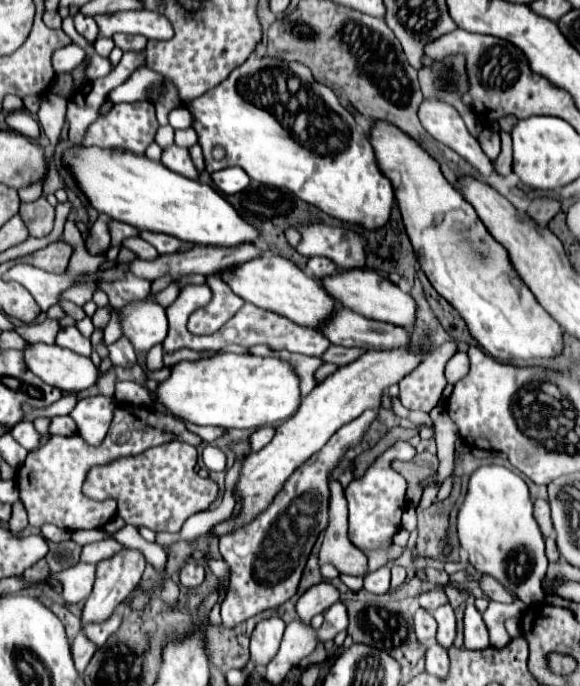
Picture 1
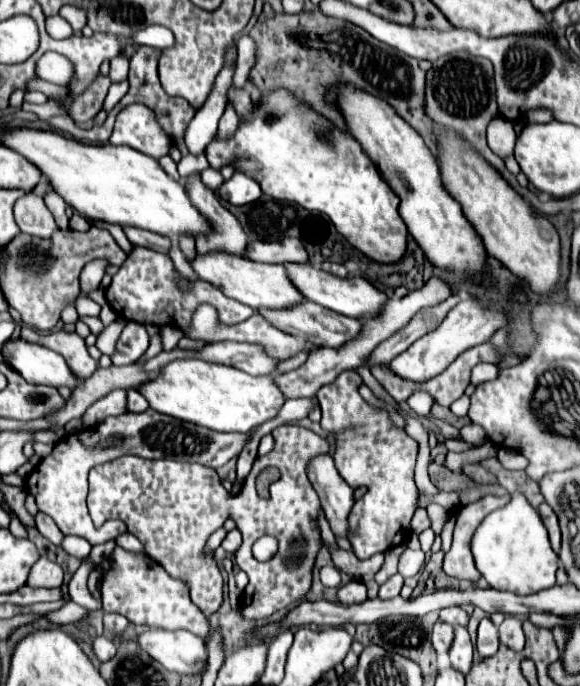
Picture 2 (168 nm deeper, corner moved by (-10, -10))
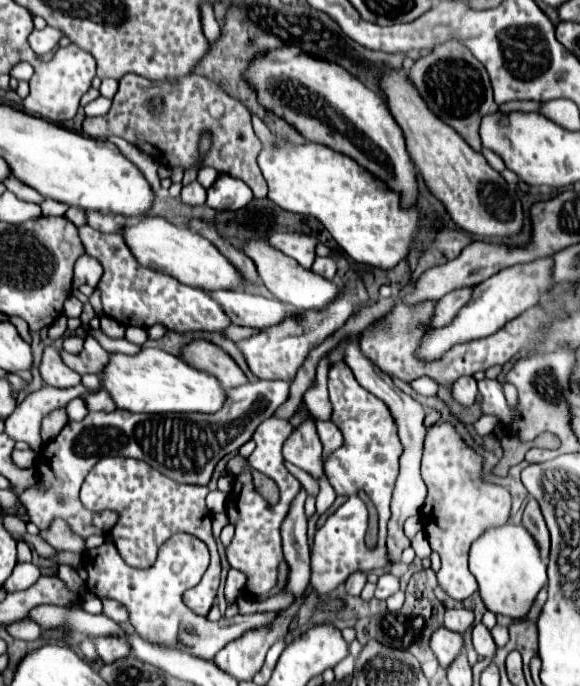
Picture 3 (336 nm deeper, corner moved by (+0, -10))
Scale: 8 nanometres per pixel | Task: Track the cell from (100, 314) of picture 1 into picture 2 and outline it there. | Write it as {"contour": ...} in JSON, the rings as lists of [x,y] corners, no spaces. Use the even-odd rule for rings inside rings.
{"contour":[[[117,318],[113,324],[109,324],[101,334],[99,334],[99,338],[97,338],[97,348],[101,350],[101,354],[113,354],[113,350],[115,350],[115,342],[117,342],[117,338],[119,338],[119,334],[121,334],[121,330],[125,328],[125,322],[121,320],[121,318]]]}

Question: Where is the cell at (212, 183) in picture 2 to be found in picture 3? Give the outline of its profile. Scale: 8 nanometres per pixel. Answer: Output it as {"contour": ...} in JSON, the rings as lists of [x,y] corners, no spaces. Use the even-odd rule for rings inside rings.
{"contour":[[[197,180],[191,182],[189,186],[183,186],[183,190],[181,190],[181,202],[189,204],[189,206],[205,204],[205,196],[207,196],[207,190]]]}

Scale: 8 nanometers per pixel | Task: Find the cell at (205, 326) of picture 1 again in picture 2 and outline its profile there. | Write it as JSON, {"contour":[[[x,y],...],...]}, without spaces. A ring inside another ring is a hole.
{"contour":[[[133,246],[131,252],[127,254],[127,260],[119,266],[119,272],[113,276],[111,286],[105,290],[109,306],[127,322],[137,322],[137,324],[153,324],[153,326],[167,326],[173,324],[180,329],[184,329],[191,324],[192,314],[196,308],[207,303],[217,308],[219,320],[223,324],[239,324],[247,320],[255,310],[223,296],[219,288],[205,284],[203,280],[187,280],[183,278],[175,266],[169,254],[155,252],[151,248],[143,246]]]}

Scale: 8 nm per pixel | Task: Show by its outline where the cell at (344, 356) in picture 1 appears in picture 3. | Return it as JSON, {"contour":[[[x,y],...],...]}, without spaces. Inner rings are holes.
{"contour":[[[465,288],[465,290],[455,290],[447,294],[443,300],[439,300],[429,320],[431,322],[429,328],[439,328],[439,326],[449,324],[449,320],[453,320],[455,314],[469,302],[469,296],[471,296],[471,288]]]}

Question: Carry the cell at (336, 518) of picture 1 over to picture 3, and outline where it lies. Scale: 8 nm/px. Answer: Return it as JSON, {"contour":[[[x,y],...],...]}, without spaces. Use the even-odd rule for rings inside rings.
{"contour":[[[309,414],[305,424],[299,426],[283,446],[285,461],[306,471],[315,479],[324,474],[322,462],[323,446],[313,424],[313,416]]]}

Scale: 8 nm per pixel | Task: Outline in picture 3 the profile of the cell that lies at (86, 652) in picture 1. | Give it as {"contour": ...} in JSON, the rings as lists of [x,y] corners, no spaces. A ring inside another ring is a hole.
{"contour":[[[97,638],[95,640],[95,648],[97,648],[97,654],[99,658],[109,664],[109,662],[115,662],[119,658],[125,658],[131,654],[129,646],[125,644],[125,640],[119,640],[119,638]]]}

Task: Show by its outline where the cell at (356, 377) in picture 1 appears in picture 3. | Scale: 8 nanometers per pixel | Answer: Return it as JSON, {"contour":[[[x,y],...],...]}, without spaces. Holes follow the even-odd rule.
{"contour":[[[541,258],[541,260],[533,260],[529,264],[515,264],[515,266],[503,268],[501,272],[493,274],[489,280],[477,284],[473,288],[471,300],[459,310],[459,314],[453,318],[453,322],[449,326],[429,330],[421,338],[421,344],[415,352],[415,356],[421,362],[435,362],[445,352],[449,352],[449,348],[453,348],[457,344],[487,338],[489,334],[497,332],[509,320],[515,320],[517,316],[527,312],[533,304],[537,304],[541,290],[545,290],[551,284],[551,274],[549,274],[551,268],[553,268],[553,260]]]}

